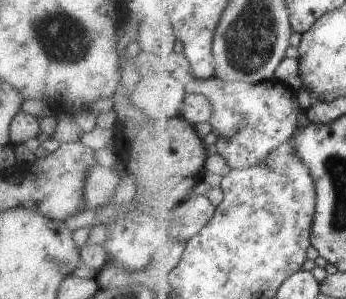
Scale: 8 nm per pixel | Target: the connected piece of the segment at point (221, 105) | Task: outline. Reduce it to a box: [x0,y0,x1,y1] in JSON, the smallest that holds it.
[185,76,302,169]

